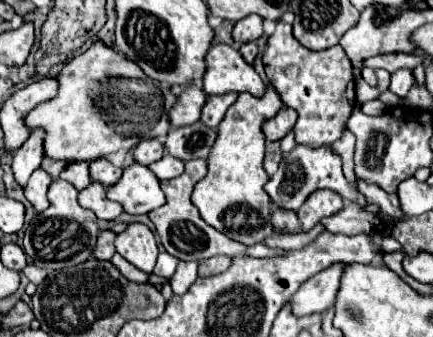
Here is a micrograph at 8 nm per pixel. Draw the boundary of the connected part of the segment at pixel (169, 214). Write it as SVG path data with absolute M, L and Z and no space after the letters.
M190 160L180 176L172 178L172 180L162 180L160 186L162 186L162 192L166 194L166 204L148 214L150 220L156 226L156 232L160 234L162 246L166 248L168 254L172 254L178 260L186 260L186 262L196 260L196 262L200 262L200 260L208 260L216 254L226 254L230 258L236 258L236 256L244 256L244 252L246 252L244 244L240 244L236 240L230 240L228 236L224 236L218 230L214 230L212 226L208 226L200 218L194 204L190 202L190 194L192 194L196 182L206 176L206 168L208 168L206 160Z

